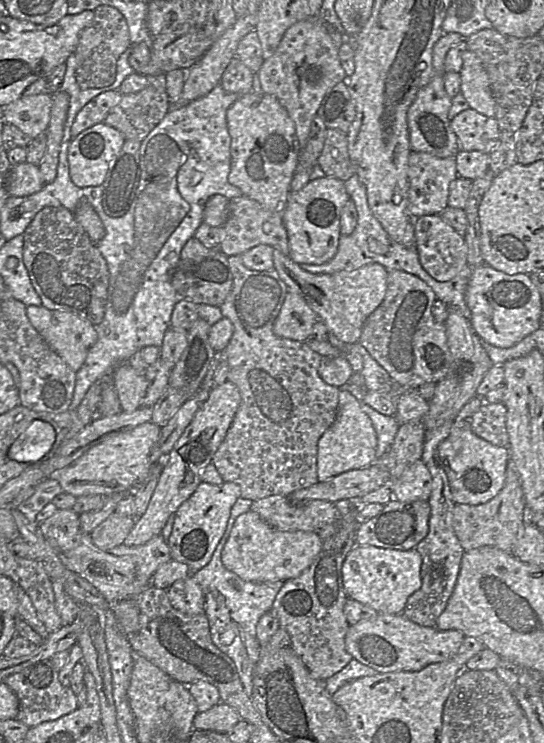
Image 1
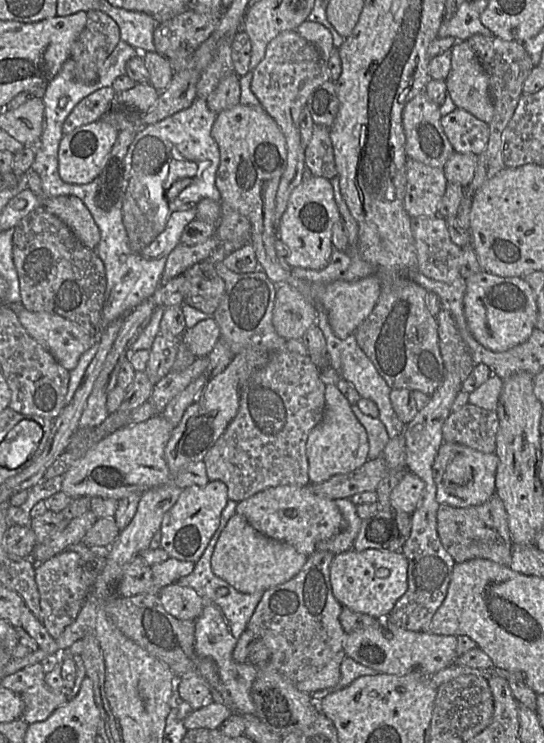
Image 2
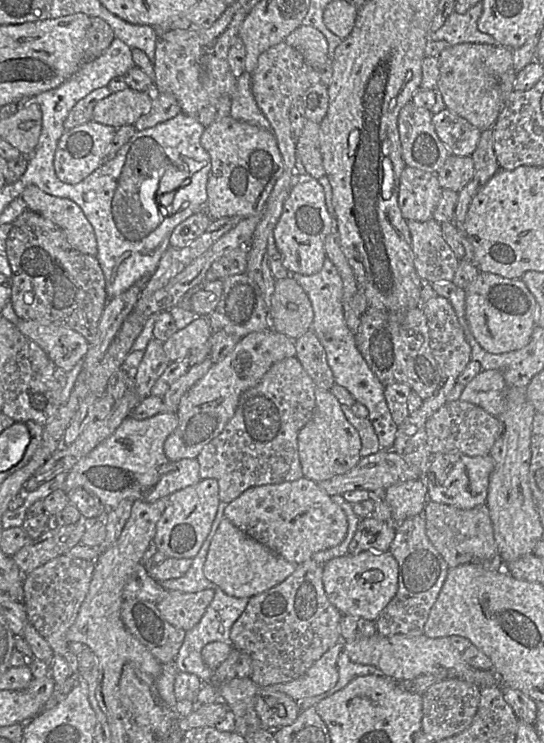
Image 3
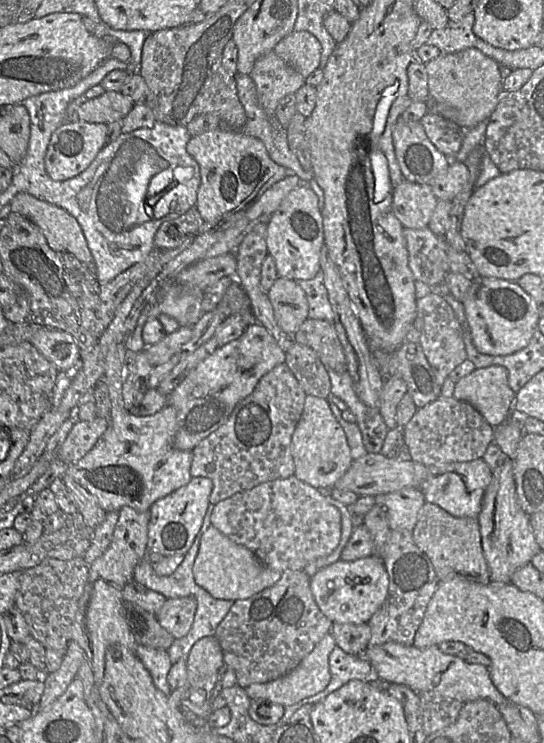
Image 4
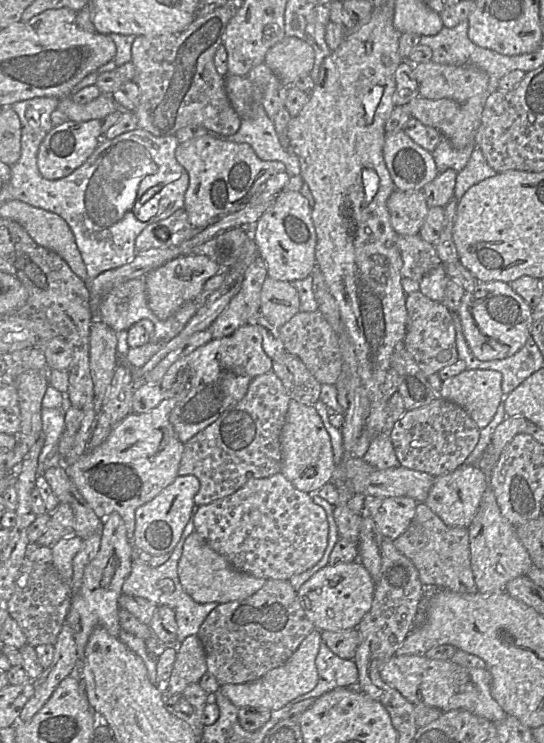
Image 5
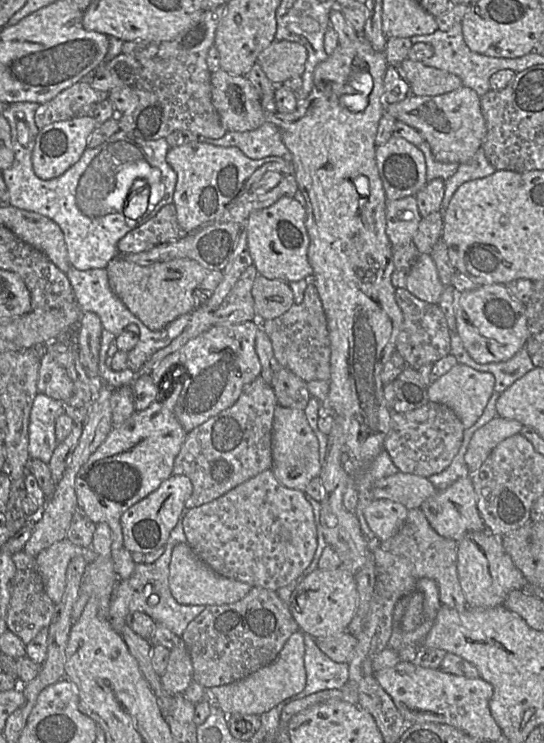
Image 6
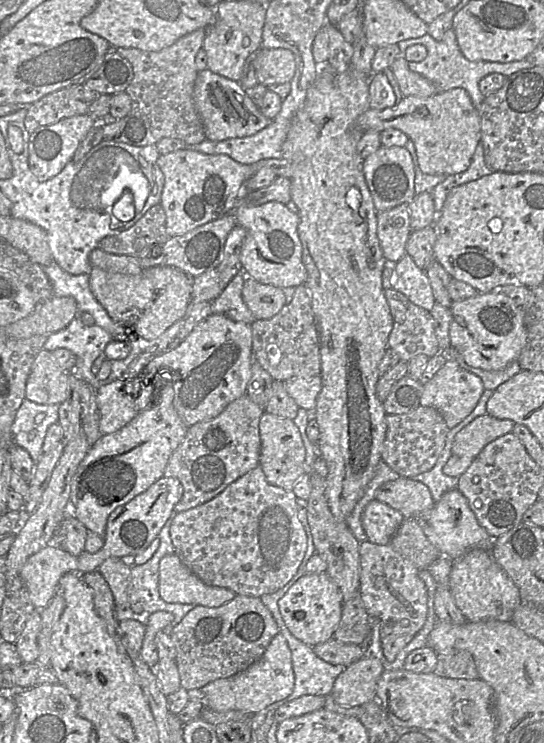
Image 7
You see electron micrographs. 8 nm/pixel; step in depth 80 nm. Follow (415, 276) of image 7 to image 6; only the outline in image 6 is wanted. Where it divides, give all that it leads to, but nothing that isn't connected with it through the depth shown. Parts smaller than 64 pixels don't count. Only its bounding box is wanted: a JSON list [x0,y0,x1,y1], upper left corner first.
[405,254,446,304]

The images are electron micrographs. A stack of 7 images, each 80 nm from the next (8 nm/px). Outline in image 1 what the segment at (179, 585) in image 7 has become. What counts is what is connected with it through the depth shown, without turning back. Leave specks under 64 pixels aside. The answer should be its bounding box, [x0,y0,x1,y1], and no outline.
[223,511,324,582]

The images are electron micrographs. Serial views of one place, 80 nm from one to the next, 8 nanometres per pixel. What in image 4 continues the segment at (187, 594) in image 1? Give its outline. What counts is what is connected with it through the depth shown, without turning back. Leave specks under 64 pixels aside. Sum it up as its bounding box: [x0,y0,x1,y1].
[157,597,197,639]

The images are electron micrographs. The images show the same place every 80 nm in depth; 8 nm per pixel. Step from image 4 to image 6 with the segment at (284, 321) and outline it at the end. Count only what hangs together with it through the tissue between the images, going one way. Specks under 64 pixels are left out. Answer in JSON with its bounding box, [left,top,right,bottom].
[252,275,295,320]

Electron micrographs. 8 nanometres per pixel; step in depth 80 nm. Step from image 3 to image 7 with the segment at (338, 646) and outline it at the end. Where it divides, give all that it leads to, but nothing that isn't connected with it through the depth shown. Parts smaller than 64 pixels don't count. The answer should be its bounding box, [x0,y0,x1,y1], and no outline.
[203,634,295,714]

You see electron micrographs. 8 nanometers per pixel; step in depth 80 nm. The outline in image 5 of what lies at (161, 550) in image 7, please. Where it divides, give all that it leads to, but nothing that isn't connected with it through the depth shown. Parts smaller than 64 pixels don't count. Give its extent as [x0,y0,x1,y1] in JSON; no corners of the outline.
[122,519,219,649]

